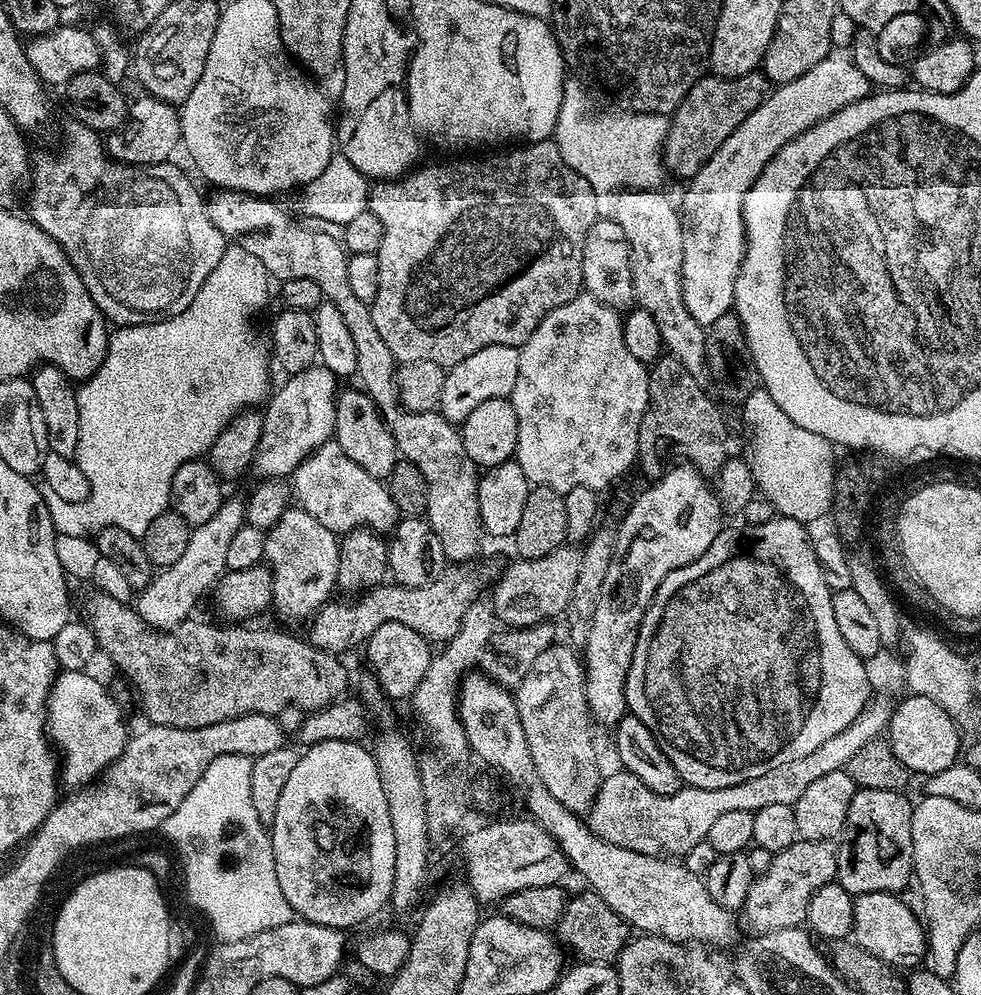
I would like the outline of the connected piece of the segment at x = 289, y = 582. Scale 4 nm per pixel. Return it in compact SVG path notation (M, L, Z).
M299 506L287 507L282 516L274 522L272 528L267 530L264 537L264 560L272 569L272 581L274 582L271 607L276 608L277 614L282 619L311 621L317 610L333 599L337 591L339 549L340 542L337 533L326 530L326 526L318 522L318 518L310 518L306 509Z

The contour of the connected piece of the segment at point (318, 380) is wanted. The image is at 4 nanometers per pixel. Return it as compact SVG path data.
M313 366L289 375L280 389L271 393L262 415L262 438L252 460L260 478L288 478L303 460L333 439L336 431L338 377L323 366Z

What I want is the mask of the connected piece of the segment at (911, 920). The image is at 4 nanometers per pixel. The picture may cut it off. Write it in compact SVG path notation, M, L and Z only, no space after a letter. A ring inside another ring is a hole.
M894 892L862 894L854 899L854 926L852 936L862 950L870 950L874 958L892 965L897 970L912 970L919 960L925 959L928 950L928 937L921 917L912 913L906 901Z

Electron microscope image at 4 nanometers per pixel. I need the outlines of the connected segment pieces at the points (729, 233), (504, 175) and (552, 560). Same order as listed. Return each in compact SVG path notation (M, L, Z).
M830 54L818 62L814 70L806 70L802 78L773 87L764 101L742 122L742 126L738 126L738 130L734 130L734 134L730 134L730 138L726 138L726 142L722 142L722 146L718 146L715 154L701 166L698 174L687 181L684 201L678 204L682 222L682 298L694 322L707 326L722 318L722 314L733 311L734 282L744 261L744 199L764 167L778 150L782 150L782 146L798 138L806 129L813 128L818 121L830 118L856 100L866 98L873 88L866 74L854 66L851 58L844 54Z
M555 139L537 140L513 148L516 148L513 152L504 152L501 156L488 156L485 160L456 160L460 158L452 158L449 164L428 164L425 168L417 167L415 170L409 171L399 178L382 180L373 183L371 187L369 187L367 211L375 214L378 222L382 224L382 246L378 246L378 250L376 251L376 257L378 258L378 294L372 299L370 307L372 317L374 318L374 326L378 326L378 334L382 334L382 342L386 342L386 346L390 346L390 354L394 354L394 358L400 364L438 362L438 366L442 366L447 370L453 368L458 362L462 362L462 358L470 358L470 354L478 354L478 350L482 350L486 346L510 346L511 348L519 348L521 344L527 342L530 334L534 334L534 330L544 321L546 314L558 310L558 306L562 306L566 302L573 300L574 297L580 295L584 287L582 276L583 247L586 246L587 232L594 226L598 219L598 213L596 213L598 193L588 179L573 170L566 162L566 158L562 158Z
M561 546L552 550L550 554L546 554L546 556L542 558L534 558L533 560L521 560L519 558L513 559L513 564L510 565L509 568L501 574L501 576L499 573L498 579L494 584L494 589L496 588L496 590L493 589L492 592L494 598L494 610L497 611L497 616L500 619L501 625L507 626L508 628L529 628L535 624L543 624L545 622L551 621L553 619L551 616L556 616L559 614L559 612L561 615L561 613L567 609L568 603L570 602L570 594L572 591L574 591L574 582L578 579L578 570L580 569L580 565L582 563L582 554L580 551L581 549L576 546Z

